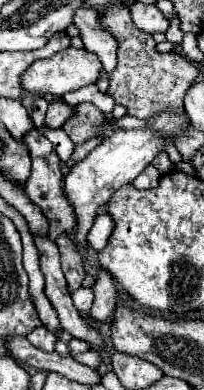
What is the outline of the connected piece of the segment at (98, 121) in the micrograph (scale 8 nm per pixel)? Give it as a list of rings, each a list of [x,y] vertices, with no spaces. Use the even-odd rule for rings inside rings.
[[[82,102],[82,104],[76,106],[76,116],[68,118],[66,124],[62,126],[62,130],[76,144],[70,160],[66,162],[68,168],[74,166],[76,162],[80,162],[90,150],[94,150],[104,140],[102,136],[98,136],[98,134],[102,134],[100,130],[102,130],[104,124],[106,124],[106,118],[94,104]],[[92,136],[96,136],[96,138],[92,138]],[[88,138],[92,138],[92,140],[88,140]]]

